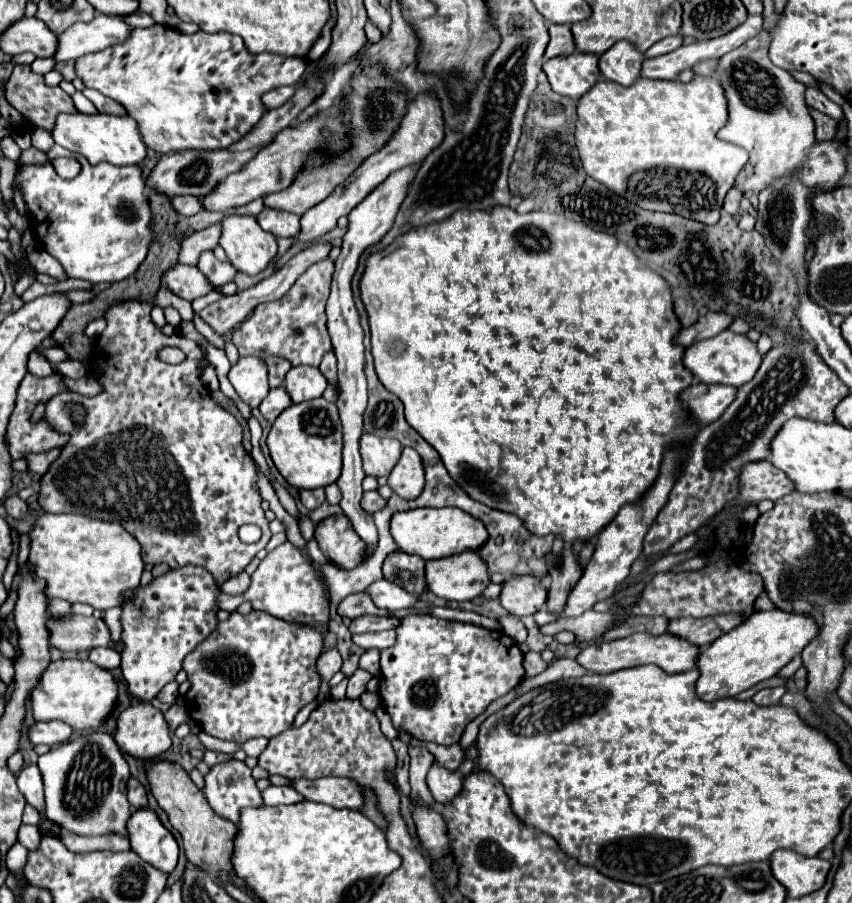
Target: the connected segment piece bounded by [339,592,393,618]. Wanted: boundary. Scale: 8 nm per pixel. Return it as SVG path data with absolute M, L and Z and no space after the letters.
M359 592L359 594L349 594L341 604L339 604L339 614L341 616L349 616L349 618L357 618L363 614L373 614L373 616L387 616L391 618L393 612L391 610L381 610L377 608L367 592Z

